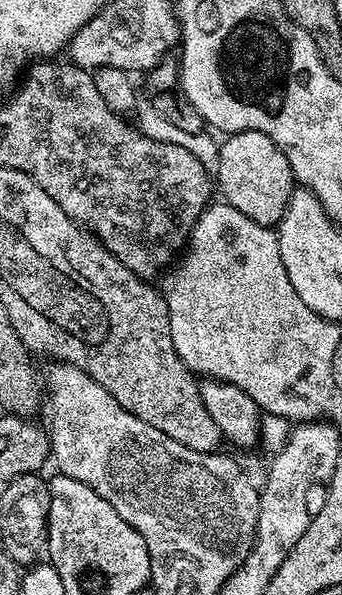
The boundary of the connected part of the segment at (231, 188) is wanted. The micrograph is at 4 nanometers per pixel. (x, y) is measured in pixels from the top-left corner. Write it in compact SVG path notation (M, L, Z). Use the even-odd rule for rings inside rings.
M236 131L228 134L219 146L219 170L217 187L223 190L222 198L233 209L241 209L245 217L257 221L257 225L274 228L281 221L291 200L291 192L297 184L289 169L285 153L265 133Z

